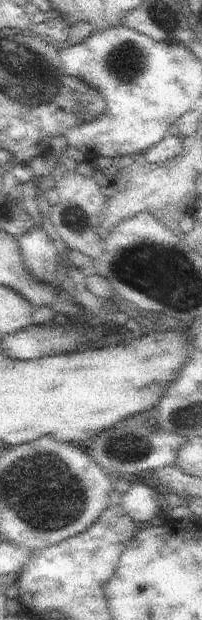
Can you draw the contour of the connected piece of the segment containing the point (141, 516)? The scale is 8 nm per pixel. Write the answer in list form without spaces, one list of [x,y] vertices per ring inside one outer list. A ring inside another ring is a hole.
[[[132,484],[132,488],[126,494],[122,494],[120,500],[126,514],[140,526],[148,526],[152,516],[164,512],[164,506],[160,502],[162,502],[162,490],[148,488],[144,484]]]

